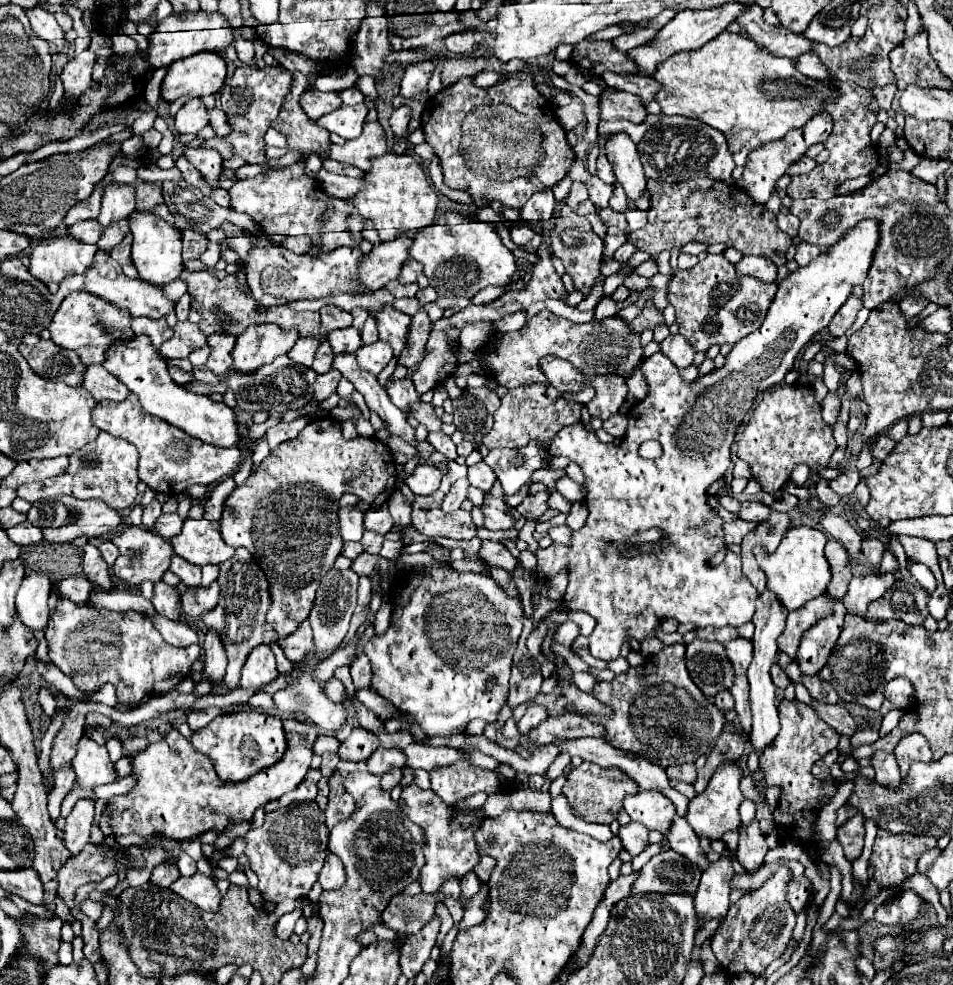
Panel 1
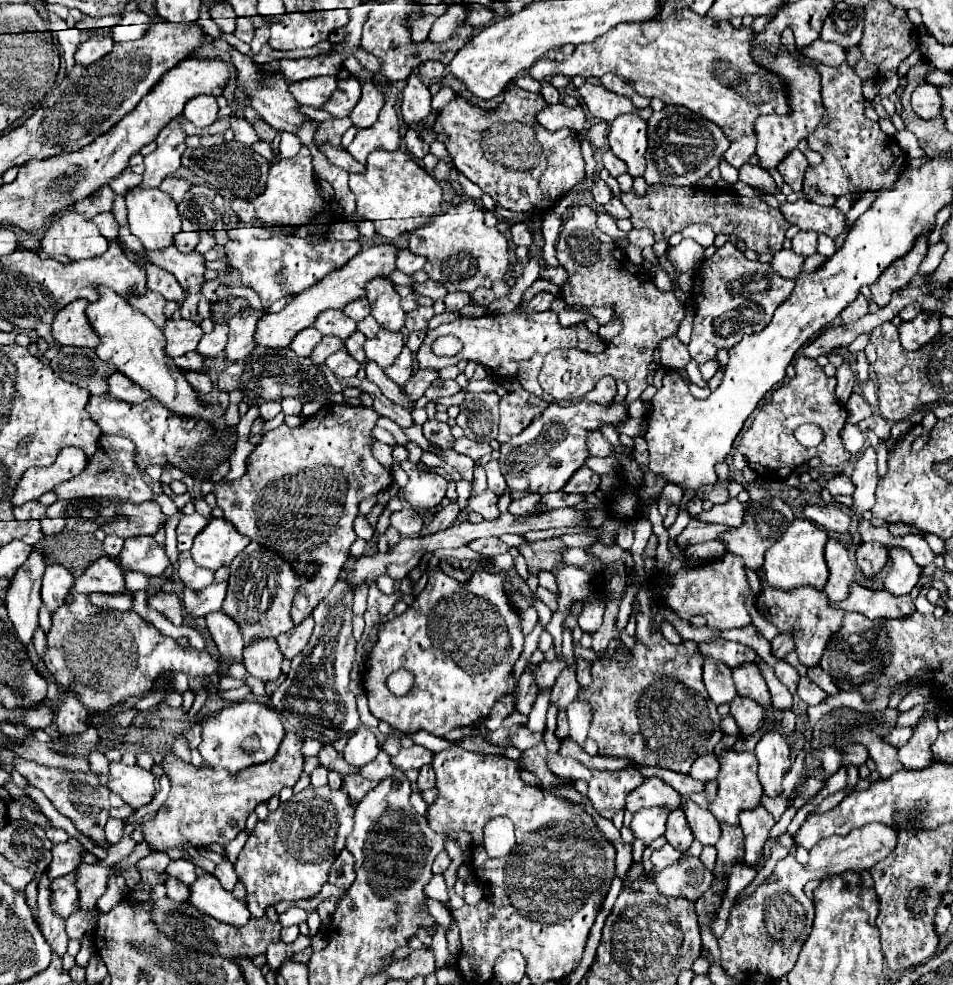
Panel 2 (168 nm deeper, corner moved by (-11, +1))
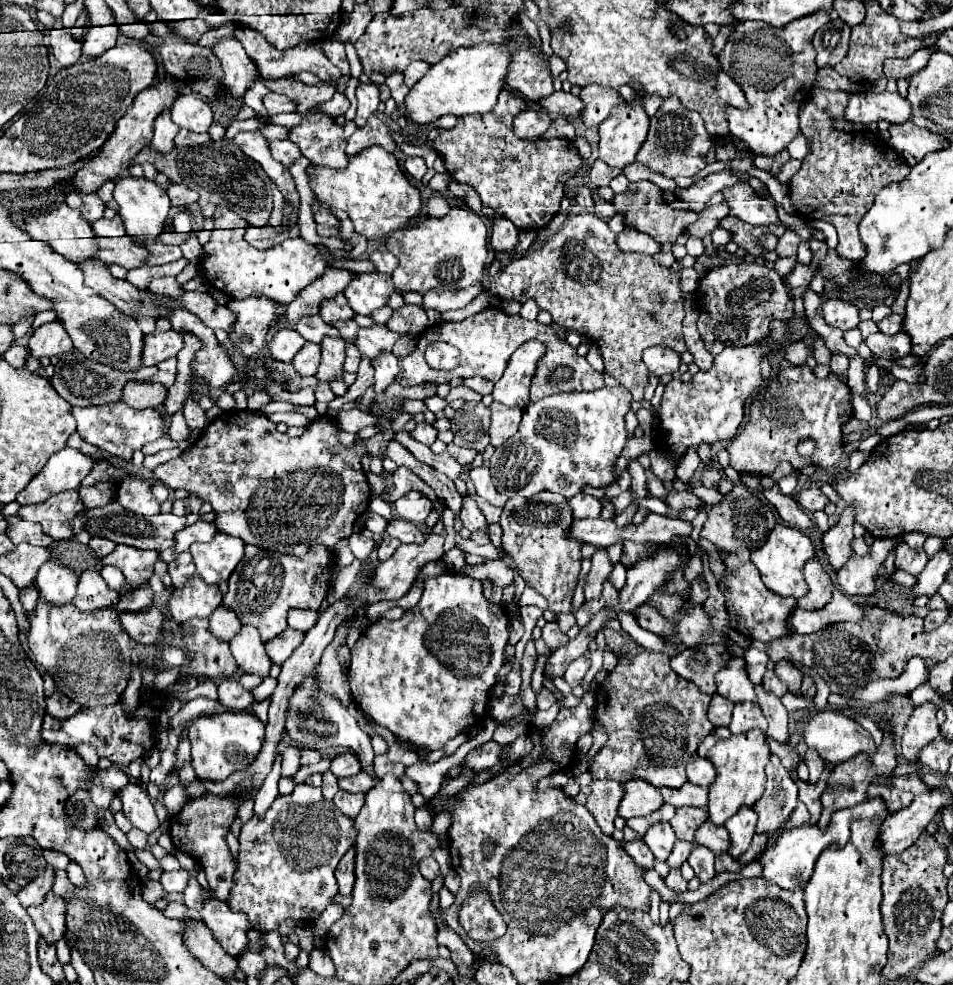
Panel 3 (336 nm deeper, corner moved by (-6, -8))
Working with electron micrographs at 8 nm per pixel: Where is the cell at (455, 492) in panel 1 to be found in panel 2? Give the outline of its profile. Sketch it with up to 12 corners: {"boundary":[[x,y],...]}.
{"boundary":[[450,503],[432,517],[420,537],[446,529],[460,513],[458,503]]}

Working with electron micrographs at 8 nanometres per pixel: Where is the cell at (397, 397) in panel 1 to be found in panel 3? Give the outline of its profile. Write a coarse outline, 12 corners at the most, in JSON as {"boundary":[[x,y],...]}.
{"boundary":[[391,352],[371,360],[375,392],[383,392],[399,376],[399,360]]}

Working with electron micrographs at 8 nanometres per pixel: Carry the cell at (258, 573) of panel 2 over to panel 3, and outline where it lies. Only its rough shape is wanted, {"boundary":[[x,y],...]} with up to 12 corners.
{"boundary":[[245,546],[223,604],[267,642],[319,612],[333,552]]}

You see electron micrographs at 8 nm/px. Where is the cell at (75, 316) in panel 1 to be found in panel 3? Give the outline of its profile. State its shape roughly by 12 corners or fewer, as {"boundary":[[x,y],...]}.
{"boundary":[[61,322],[39,326],[29,338],[33,358],[51,358],[73,348]]}

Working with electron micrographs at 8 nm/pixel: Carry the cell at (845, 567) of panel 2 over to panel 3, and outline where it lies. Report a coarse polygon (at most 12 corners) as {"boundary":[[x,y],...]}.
{"boundary":[[817,558],[803,574],[809,590],[797,600],[803,610],[819,610],[831,600],[829,572]]}

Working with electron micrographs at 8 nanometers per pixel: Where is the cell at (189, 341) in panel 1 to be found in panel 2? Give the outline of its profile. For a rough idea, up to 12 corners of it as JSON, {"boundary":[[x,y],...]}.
{"boundary":[[168,321],[166,355],[198,347],[204,331],[194,321]]}

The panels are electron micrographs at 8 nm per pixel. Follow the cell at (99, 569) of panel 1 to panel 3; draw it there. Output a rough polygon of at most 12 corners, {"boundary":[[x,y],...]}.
{"boundary":[[99,570],[79,578],[73,604],[81,612],[109,608],[119,600]]}

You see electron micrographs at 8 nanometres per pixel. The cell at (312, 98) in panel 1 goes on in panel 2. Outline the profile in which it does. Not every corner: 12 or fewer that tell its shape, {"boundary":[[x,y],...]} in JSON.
{"boundary":[[334,77],[290,85],[300,105],[322,107],[336,89]]}

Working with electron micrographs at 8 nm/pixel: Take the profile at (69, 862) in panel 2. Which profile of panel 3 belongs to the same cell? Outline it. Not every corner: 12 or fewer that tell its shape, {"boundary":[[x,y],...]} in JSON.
{"boundary":[[53,868],[19,890],[23,908],[43,902],[53,884]]}

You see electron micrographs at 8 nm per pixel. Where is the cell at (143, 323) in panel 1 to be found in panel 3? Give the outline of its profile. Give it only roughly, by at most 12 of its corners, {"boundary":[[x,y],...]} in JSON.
{"boundary":[[79,260],[85,284],[135,316],[139,288],[111,276],[103,262]]}

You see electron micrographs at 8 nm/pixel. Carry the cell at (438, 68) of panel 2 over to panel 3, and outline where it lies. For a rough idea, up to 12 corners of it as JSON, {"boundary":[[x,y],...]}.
{"boundary":[[411,62],[403,74],[415,86],[429,70],[427,62]]}

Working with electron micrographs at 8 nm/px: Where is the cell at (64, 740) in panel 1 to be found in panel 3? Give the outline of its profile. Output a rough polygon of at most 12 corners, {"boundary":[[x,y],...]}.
{"boundary":[[61,692],[47,698],[47,714],[69,718],[79,706]]}

